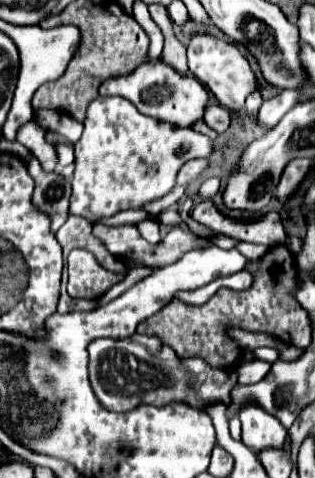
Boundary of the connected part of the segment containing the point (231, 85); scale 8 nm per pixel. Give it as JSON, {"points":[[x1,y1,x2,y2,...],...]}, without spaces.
{"points":[[193,33,191,43,187,45,187,59,189,59,189,71,217,97,219,105,241,111,245,105,245,99,249,93,259,91,259,81,255,71,249,67,249,61,239,51,239,47,213,37,209,33]]}

